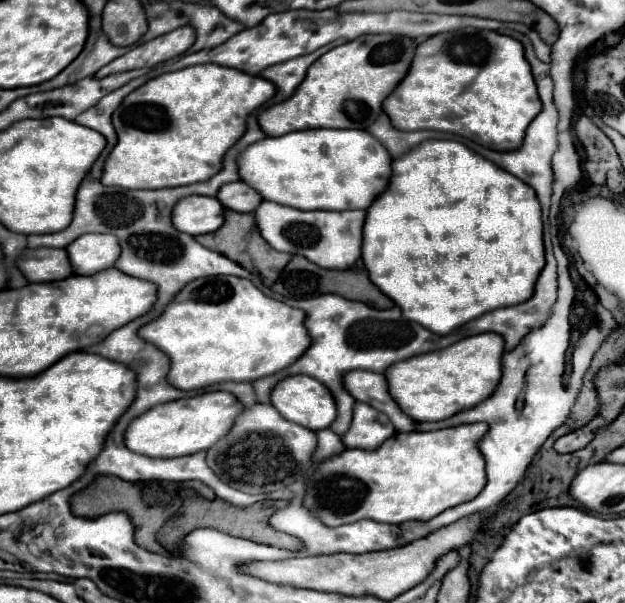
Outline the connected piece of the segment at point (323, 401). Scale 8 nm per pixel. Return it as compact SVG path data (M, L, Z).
M289 375L289 377L281 379L271 391L271 405L275 405L275 409L287 421L303 425L311 431L327 429L335 421L335 415L337 415L335 399L331 397L329 389L325 385L321 385L319 381L307 377L307 375Z

